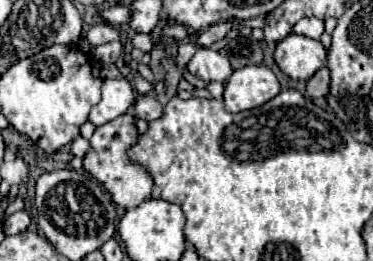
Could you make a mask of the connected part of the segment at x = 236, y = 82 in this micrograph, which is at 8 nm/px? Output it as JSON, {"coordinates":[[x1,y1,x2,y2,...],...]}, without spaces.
{"coordinates":[[267,66,235,70,225,86,225,110,243,112,269,102,279,94,279,80]]}

